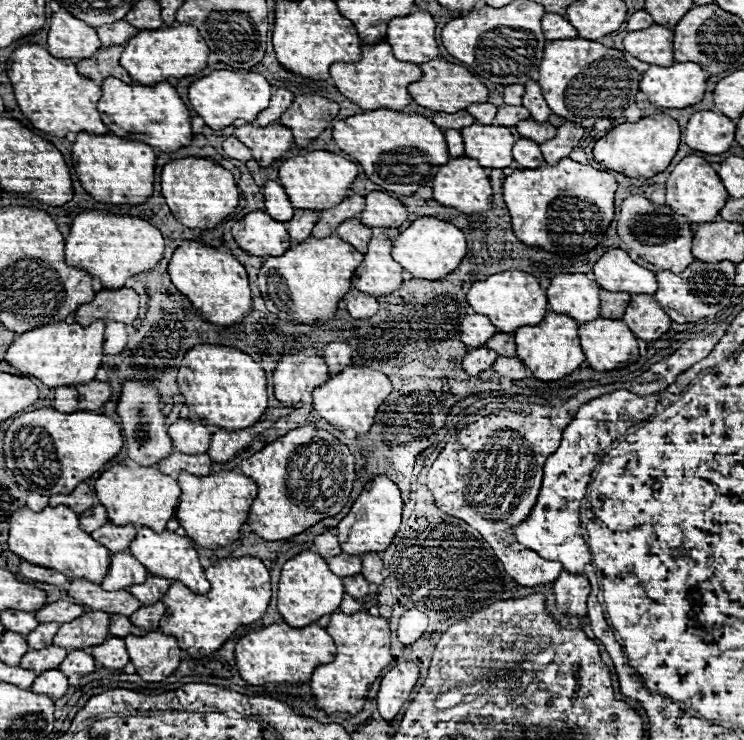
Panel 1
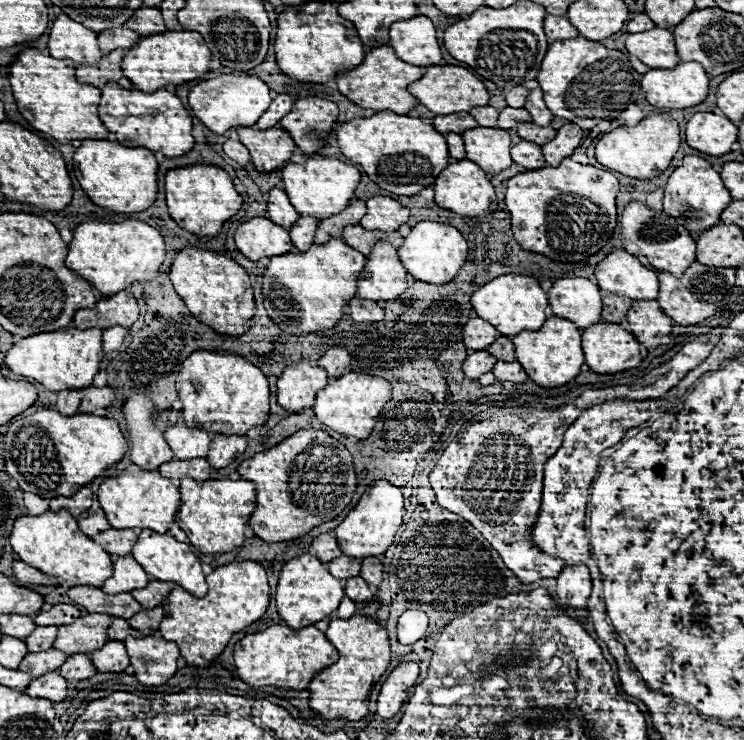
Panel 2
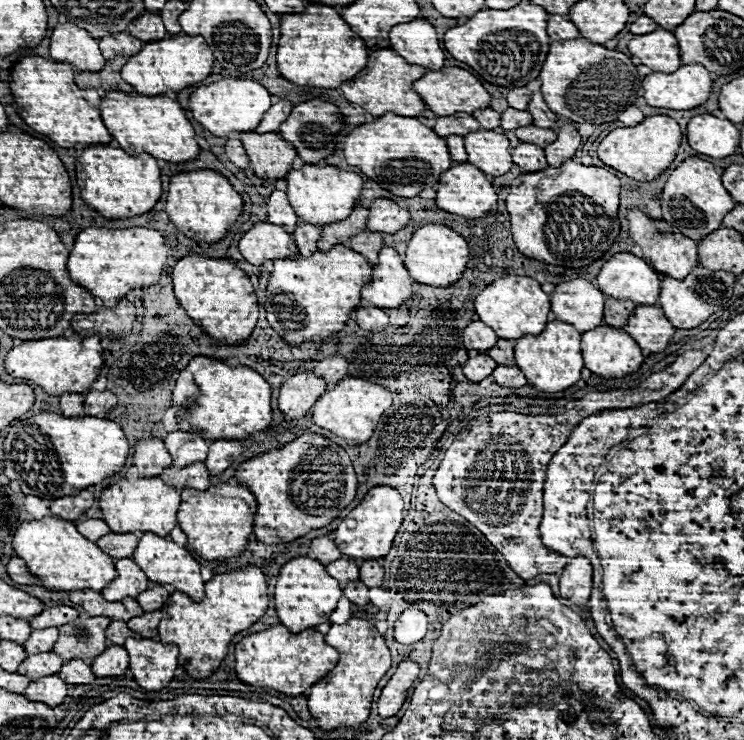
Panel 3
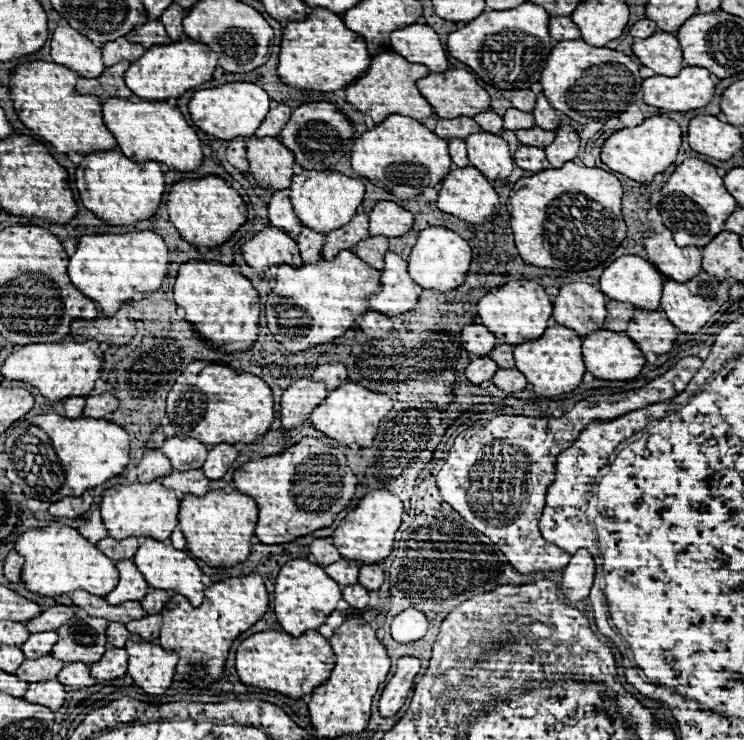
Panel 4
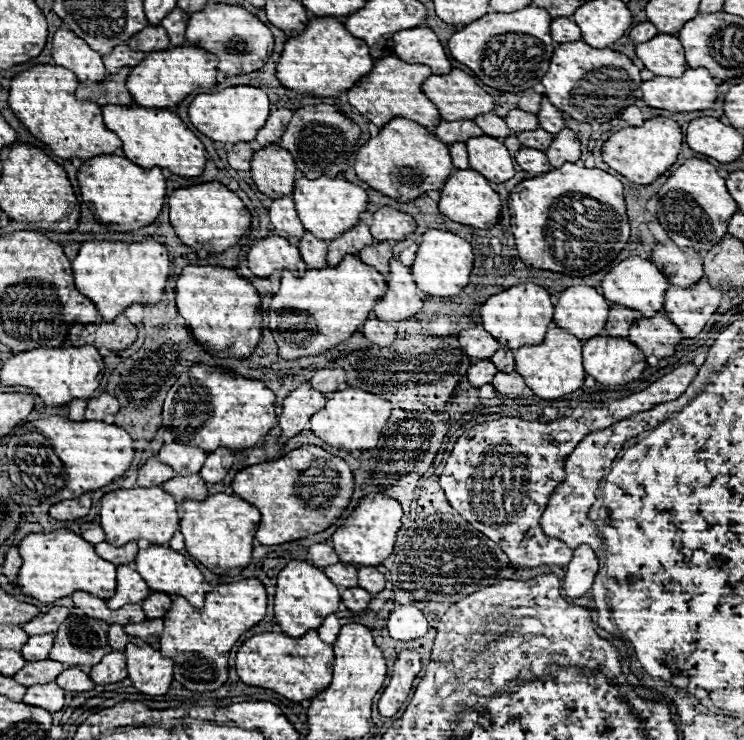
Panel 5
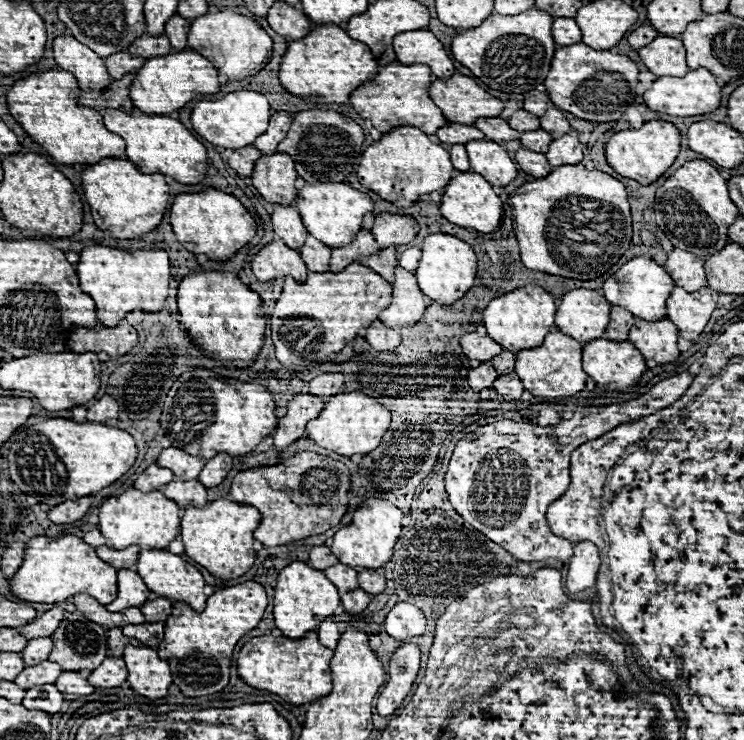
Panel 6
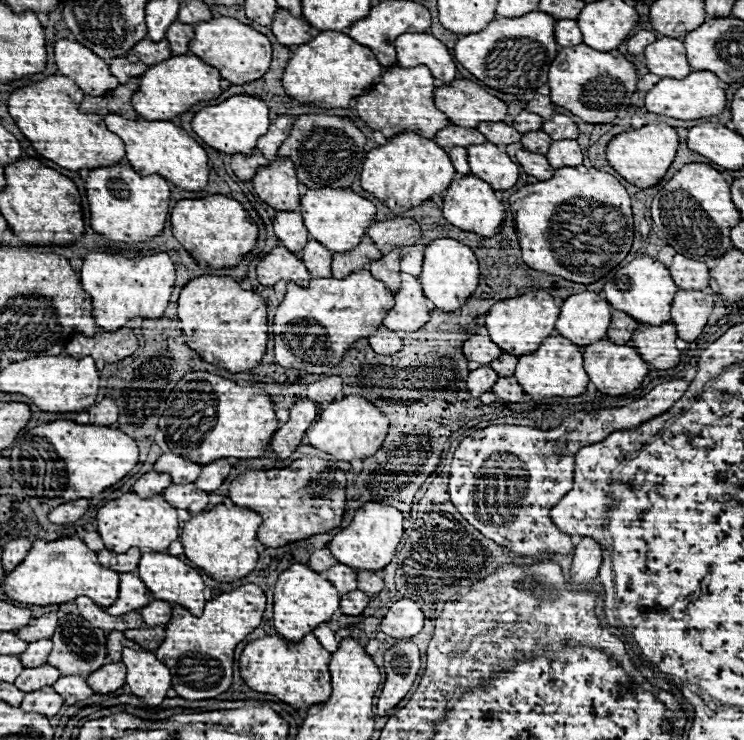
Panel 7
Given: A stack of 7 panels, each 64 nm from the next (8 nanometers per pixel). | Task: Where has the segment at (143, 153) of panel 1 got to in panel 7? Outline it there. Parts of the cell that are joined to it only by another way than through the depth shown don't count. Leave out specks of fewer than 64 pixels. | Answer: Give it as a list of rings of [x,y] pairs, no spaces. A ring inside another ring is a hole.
[[[122,162],[114,166],[102,166],[90,170],[86,178],[86,196],[92,212],[92,228],[98,234],[104,234],[110,240],[118,242],[146,242],[152,236],[158,236],[164,228],[164,220],[170,204],[170,186],[162,176],[142,176],[132,166],[124,166]]]

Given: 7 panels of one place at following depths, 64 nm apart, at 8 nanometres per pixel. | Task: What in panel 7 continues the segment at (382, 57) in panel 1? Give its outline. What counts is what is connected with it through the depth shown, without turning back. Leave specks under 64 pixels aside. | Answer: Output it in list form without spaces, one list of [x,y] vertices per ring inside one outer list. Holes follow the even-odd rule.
[[[414,66],[414,68],[386,68],[382,72],[382,80],[374,84],[368,92],[362,96],[356,96],[356,110],[358,116],[372,128],[380,130],[386,138],[392,138],[400,132],[418,132],[424,138],[434,138],[438,130],[446,128],[450,120],[434,106],[434,88],[436,78],[430,74],[426,66]]]

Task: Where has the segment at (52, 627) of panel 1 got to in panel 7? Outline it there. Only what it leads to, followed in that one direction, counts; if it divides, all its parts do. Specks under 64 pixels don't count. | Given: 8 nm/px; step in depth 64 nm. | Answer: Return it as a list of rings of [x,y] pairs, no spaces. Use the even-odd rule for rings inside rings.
[[[52,640],[30,642],[28,648],[20,654],[20,660],[22,660],[24,668],[36,668],[38,664],[44,664],[46,656],[50,654],[50,648],[52,648]]]

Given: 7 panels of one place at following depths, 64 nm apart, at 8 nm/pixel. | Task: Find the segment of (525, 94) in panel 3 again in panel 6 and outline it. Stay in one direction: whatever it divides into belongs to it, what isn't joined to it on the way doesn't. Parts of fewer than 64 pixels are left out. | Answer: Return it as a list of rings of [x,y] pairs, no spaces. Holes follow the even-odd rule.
[[[530,90],[524,98],[524,110],[526,112],[532,112],[536,116],[542,116],[546,112],[546,102],[548,102],[548,96],[544,92],[538,92],[538,90]]]

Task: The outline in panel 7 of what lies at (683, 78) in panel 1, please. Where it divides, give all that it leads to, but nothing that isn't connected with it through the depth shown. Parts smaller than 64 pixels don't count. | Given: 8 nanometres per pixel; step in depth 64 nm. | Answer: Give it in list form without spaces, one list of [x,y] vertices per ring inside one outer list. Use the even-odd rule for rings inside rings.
[[[698,70],[688,74],[684,80],[676,78],[660,78],[660,82],[646,94],[648,112],[678,118],[678,120],[696,120],[716,116],[724,110],[726,96],[720,88],[720,78],[708,70]]]

